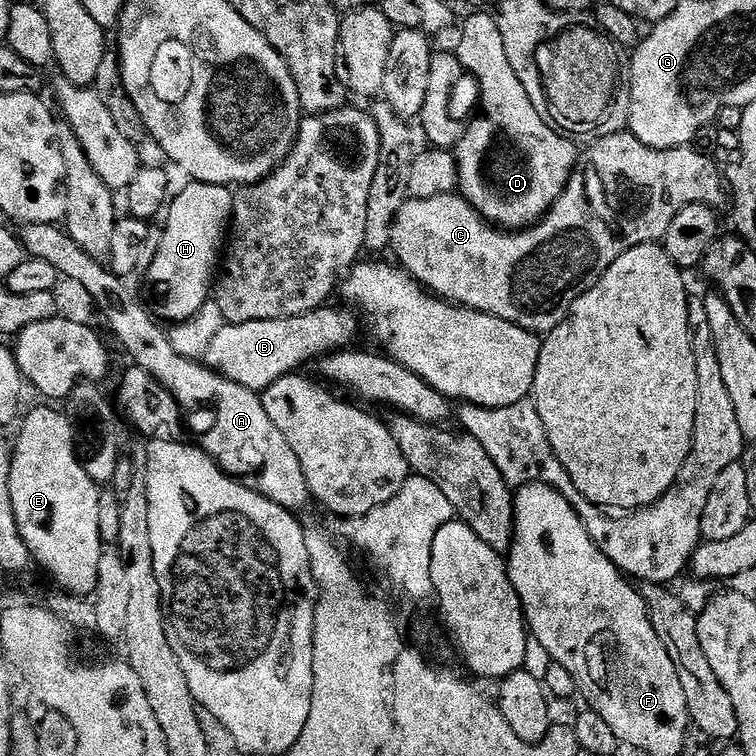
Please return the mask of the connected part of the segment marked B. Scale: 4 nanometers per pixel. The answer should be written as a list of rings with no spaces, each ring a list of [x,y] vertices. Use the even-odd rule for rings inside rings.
[[[332,307],[315,308],[312,312],[285,320],[225,323],[224,328],[214,334],[214,342],[210,342],[202,358],[203,363],[230,382],[246,386],[251,392],[263,393],[264,389],[278,382],[278,378],[291,376],[297,370],[303,369],[300,368],[303,364],[308,364],[311,360],[312,363],[319,361],[322,356],[353,347],[357,317],[343,307]]]

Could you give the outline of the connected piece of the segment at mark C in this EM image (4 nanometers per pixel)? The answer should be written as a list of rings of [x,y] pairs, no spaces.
[[[630,131],[615,132],[609,136],[603,136],[601,140],[593,140],[587,145],[588,148],[579,153],[576,161],[576,169],[572,171],[572,176],[568,180],[568,184],[564,188],[562,195],[554,202],[554,206],[540,221],[533,224],[531,228],[523,230],[501,230],[499,227],[488,223],[484,217],[480,216],[468,204],[467,200],[459,194],[449,194],[446,196],[435,196],[434,198],[422,198],[421,200],[409,200],[404,203],[400,213],[394,218],[394,226],[392,227],[392,246],[391,251],[396,252],[395,259],[398,261],[399,267],[405,272],[409,272],[419,284],[424,285],[429,292],[457,305],[466,308],[473,308],[475,312],[485,312],[491,316],[502,318],[506,322],[514,322],[518,326],[522,326],[526,330],[537,334],[547,334],[553,332],[562,321],[568,317],[572,304],[579,296],[588,288],[592,288],[600,281],[600,275],[607,270],[619,256],[626,254],[626,250],[630,250],[639,244],[655,244],[663,241],[666,230],[670,230],[670,222],[674,222],[674,214],[678,214],[678,210],[682,210],[687,204],[710,204],[713,206],[719,205],[719,200],[726,196],[726,188],[722,183],[721,177],[716,177],[716,168],[709,157],[695,151],[692,146],[683,148],[667,148],[666,150],[658,150],[646,146],[642,142],[638,142],[638,138],[634,138],[634,134]]]

